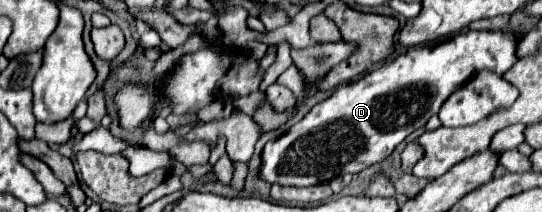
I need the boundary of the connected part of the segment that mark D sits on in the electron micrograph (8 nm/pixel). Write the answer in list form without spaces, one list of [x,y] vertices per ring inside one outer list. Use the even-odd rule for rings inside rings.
[[[462,31],[434,45],[410,47],[392,63],[374,69],[356,85],[340,85],[322,103],[290,127],[284,135],[268,141],[258,167],[258,179],[278,185],[308,187],[328,183],[346,173],[360,173],[386,159],[398,143],[426,125],[454,89],[464,85],[480,69],[506,73],[516,63],[516,39],[508,33]]]

